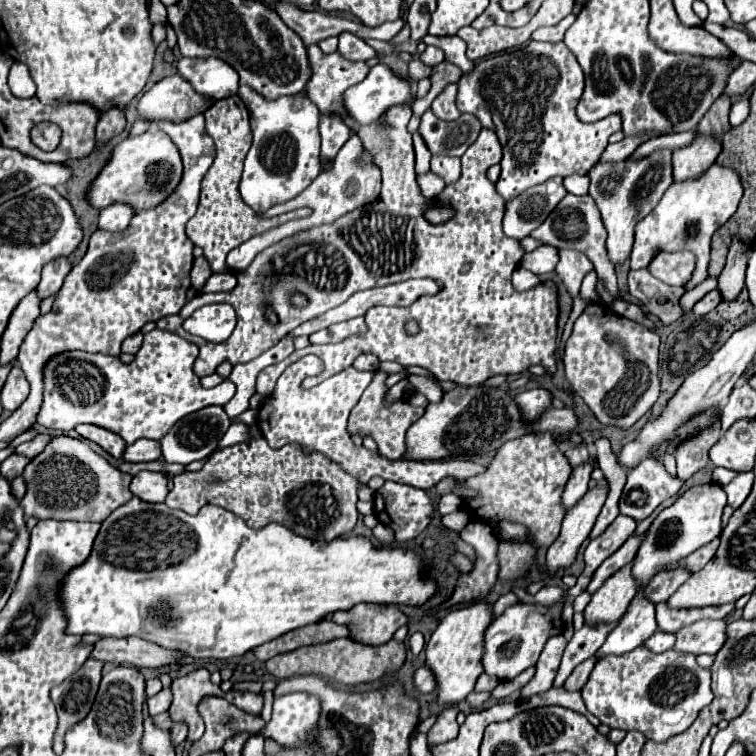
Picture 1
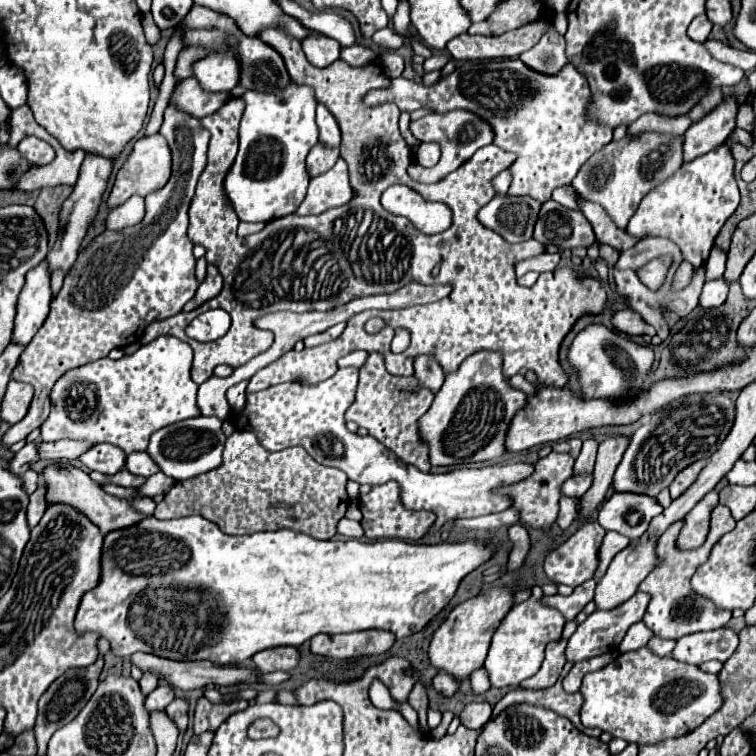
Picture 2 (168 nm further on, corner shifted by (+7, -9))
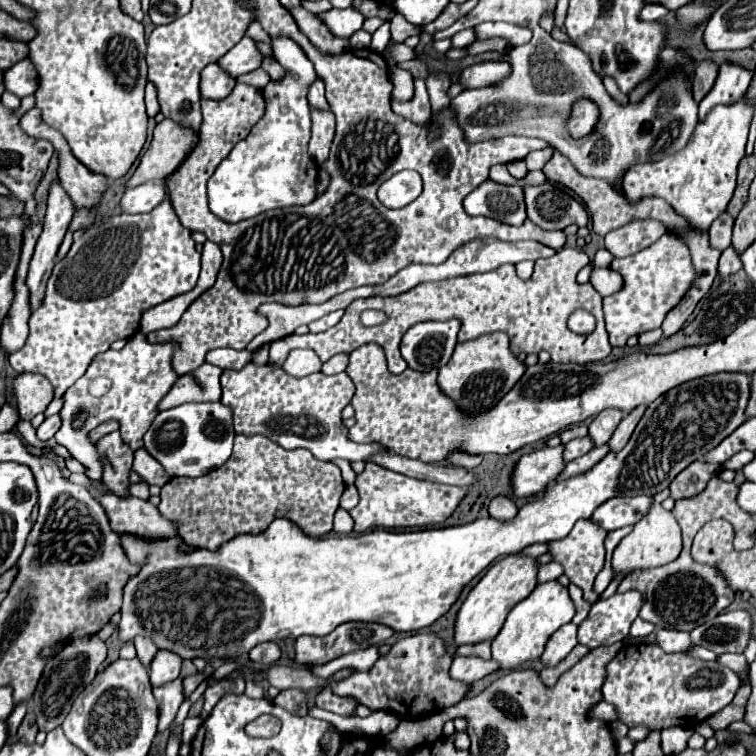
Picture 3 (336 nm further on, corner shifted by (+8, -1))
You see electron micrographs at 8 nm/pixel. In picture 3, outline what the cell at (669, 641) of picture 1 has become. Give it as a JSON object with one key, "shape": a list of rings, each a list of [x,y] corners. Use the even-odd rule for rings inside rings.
{"shape":[[[659,629],[655,635],[657,635],[657,645],[659,645],[663,651],[667,651],[667,653],[683,653],[685,649],[691,647],[689,633]]]}

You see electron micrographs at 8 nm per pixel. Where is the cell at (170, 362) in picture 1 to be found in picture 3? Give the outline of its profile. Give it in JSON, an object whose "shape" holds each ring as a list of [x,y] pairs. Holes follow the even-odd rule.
{"shape":[[[139,331],[127,339],[127,345],[121,351],[109,349],[99,353],[87,367],[85,375],[65,391],[63,407],[59,411],[61,429],[55,433],[55,441],[67,447],[69,453],[87,467],[87,477],[101,479],[101,463],[97,459],[95,445],[87,441],[87,433],[97,425],[115,419],[121,425],[119,431],[123,441],[131,449],[143,447],[143,435],[159,415],[161,399],[179,379],[171,365],[177,349],[177,343],[149,343]]]}

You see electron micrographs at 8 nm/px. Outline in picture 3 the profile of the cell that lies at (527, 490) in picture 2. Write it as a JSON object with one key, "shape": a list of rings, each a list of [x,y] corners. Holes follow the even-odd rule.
{"shape":[[[583,437],[583,439],[573,439],[569,441],[567,445],[563,445],[563,459],[565,461],[573,461],[581,455],[585,455],[587,451],[593,449],[593,443],[589,443],[589,437]]]}

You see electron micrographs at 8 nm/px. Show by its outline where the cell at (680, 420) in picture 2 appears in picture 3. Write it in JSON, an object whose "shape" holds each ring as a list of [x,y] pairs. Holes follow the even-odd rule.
{"shape":[[[717,373],[673,387],[647,407],[629,443],[619,453],[607,453],[585,475],[575,475],[551,485],[541,497],[525,503],[509,523],[487,517],[445,529],[409,533],[375,529],[361,535],[315,539],[305,535],[301,527],[289,519],[275,519],[261,535],[237,535],[215,551],[183,551],[185,541],[179,535],[169,539],[145,539],[121,533],[121,547],[129,561],[139,565],[139,573],[129,577],[123,587],[121,623],[117,627],[119,641],[129,643],[141,635],[151,639],[159,649],[173,651],[183,659],[229,659],[249,653],[263,641],[297,639],[301,635],[323,637],[347,621],[375,621],[393,631],[419,631],[447,613],[463,587],[497,557],[515,555],[533,543],[549,543],[565,537],[577,519],[589,519],[605,499],[617,495],[657,495],[667,489],[675,475],[689,463],[705,457],[705,453],[715,449],[745,421],[743,411],[747,407],[747,397],[749,375]]]}

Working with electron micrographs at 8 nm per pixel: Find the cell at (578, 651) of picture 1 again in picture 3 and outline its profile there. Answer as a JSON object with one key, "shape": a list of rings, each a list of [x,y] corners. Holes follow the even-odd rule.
{"shape":[[[639,591],[615,593],[609,599],[597,601],[587,619],[579,625],[577,639],[581,645],[593,649],[613,645],[629,635],[629,627],[639,615],[643,597]]]}

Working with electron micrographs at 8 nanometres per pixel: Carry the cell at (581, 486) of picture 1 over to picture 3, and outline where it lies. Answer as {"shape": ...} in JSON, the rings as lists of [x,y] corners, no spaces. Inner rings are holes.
{"shape":[[[613,409],[613,411],[603,411],[601,415],[597,415],[593,419],[593,423],[589,425],[589,437],[591,437],[595,447],[601,447],[603,443],[609,441],[609,435],[613,435],[621,417],[623,417],[621,411]]]}

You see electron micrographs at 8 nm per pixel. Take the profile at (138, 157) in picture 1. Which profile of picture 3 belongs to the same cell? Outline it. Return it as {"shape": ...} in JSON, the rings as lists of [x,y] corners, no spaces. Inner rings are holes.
{"shape":[[[163,119],[157,123],[151,145],[143,153],[135,173],[127,181],[127,187],[165,179],[173,169],[177,169],[193,145],[197,145],[197,133],[185,131],[185,127],[177,127],[177,123],[171,119]]]}

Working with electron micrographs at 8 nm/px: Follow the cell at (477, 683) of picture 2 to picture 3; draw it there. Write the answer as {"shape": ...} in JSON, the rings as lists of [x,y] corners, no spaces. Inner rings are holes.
{"shape":[[[485,641],[485,643],[479,643],[479,645],[465,645],[465,647],[459,647],[455,651],[455,657],[481,657],[481,659],[491,659],[491,649],[489,649],[491,641]]]}

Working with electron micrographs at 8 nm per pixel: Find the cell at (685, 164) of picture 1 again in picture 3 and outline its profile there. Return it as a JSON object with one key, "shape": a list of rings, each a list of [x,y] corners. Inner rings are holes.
{"shape":[[[729,63],[721,65],[713,91],[709,91],[709,95],[705,95],[705,99],[699,103],[699,119],[705,119],[707,113],[717,105],[733,105],[741,101],[749,87],[751,77],[753,73],[749,73],[743,67],[729,65]]]}

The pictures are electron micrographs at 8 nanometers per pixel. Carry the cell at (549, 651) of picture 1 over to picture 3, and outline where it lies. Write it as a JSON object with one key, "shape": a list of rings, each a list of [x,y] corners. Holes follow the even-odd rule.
{"shape":[[[567,623],[549,637],[545,651],[541,655],[541,665],[543,667],[555,667],[561,659],[567,657],[567,653],[575,645],[577,645],[577,625]]]}

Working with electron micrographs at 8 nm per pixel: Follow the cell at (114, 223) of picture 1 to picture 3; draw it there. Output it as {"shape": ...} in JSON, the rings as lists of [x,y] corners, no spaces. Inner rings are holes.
{"shape":[[[145,183],[133,189],[127,189],[123,199],[121,199],[121,209],[123,213],[149,213],[157,203],[161,203],[163,199],[163,183]]]}

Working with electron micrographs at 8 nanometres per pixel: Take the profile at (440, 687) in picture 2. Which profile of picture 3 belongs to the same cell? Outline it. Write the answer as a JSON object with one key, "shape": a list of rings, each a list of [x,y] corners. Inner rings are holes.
{"shape":[[[457,657],[449,669],[451,679],[463,681],[463,683],[475,683],[479,679],[483,679],[485,675],[493,673],[497,667],[497,663],[491,661],[483,661],[479,657]]]}

